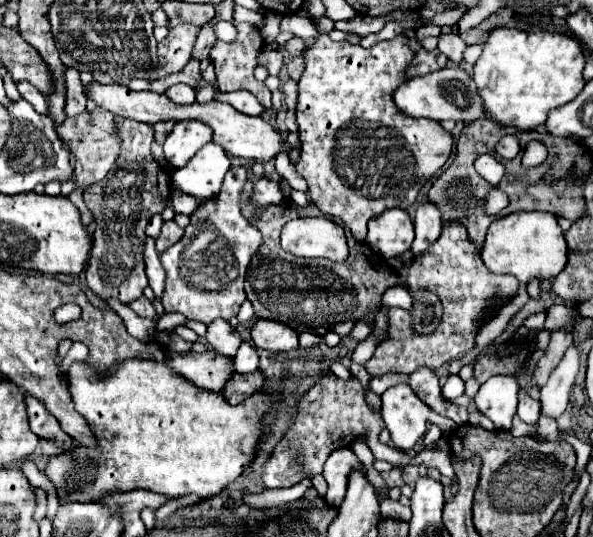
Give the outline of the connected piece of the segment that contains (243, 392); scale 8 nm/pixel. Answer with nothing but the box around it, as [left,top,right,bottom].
[221,370,265,404]

